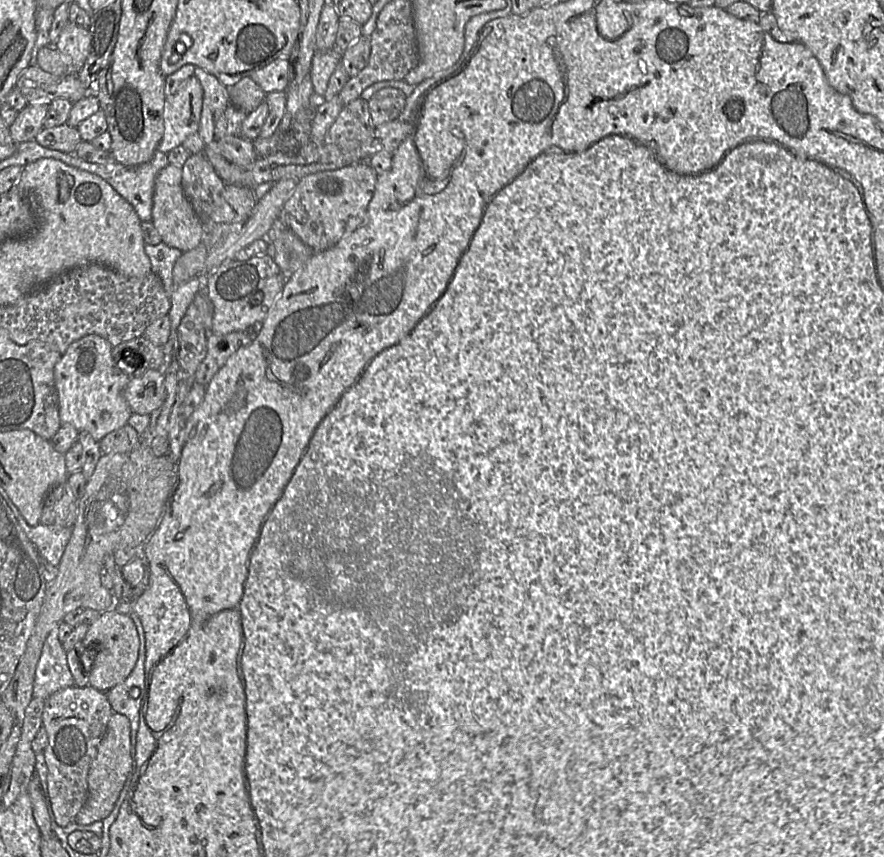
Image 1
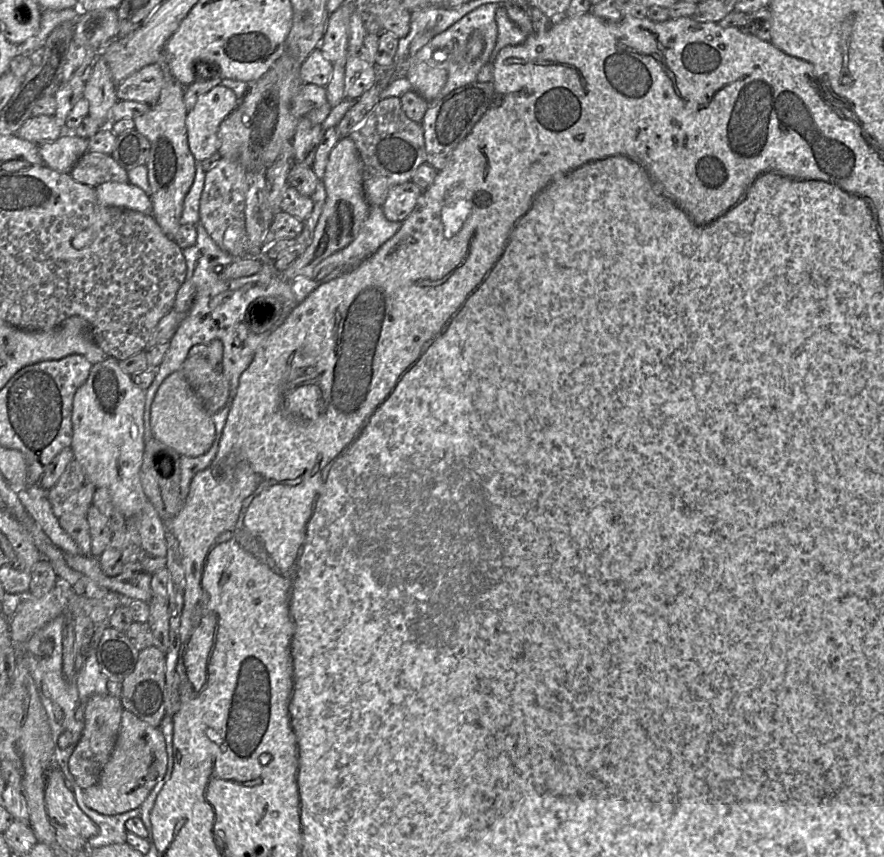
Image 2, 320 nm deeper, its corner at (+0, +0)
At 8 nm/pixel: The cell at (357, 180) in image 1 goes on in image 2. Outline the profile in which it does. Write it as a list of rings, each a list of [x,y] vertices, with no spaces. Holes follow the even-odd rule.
[[[406,182],[390,189],[381,206],[385,217],[392,222],[404,221],[414,210],[423,189],[413,182]]]

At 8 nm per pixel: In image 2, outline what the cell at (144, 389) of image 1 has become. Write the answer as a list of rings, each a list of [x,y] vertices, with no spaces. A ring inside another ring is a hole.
[[[181,371],[167,376],[159,386],[150,409],[152,435],[180,456],[197,457],[212,446],[216,430],[211,414],[203,405]]]

